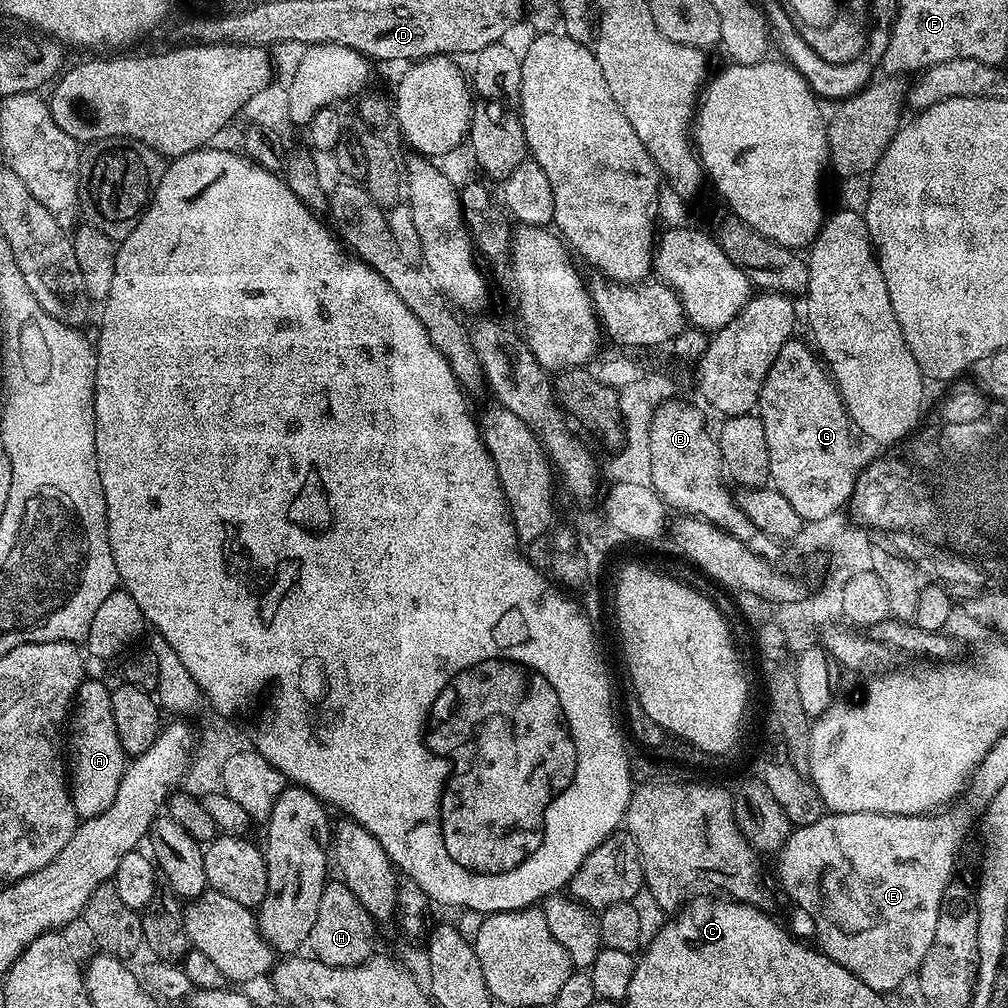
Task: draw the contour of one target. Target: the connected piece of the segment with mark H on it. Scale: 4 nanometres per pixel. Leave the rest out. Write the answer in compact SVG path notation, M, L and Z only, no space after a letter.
M336 878L324 885L322 903L318 905L318 918L314 921L314 930L310 930L307 947L311 955L326 966L358 966L374 954L375 948L372 947L376 944L376 924L377 921L368 913L366 906L354 898L343 880Z

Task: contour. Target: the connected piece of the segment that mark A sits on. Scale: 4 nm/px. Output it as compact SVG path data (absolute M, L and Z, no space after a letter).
M85 678L76 691L74 707L70 712L70 728L72 724L72 737L66 740L66 760L70 765L70 791L74 810L80 820L89 820L102 810L110 807L114 797L118 795L118 786L122 782L122 774L126 767L126 757L122 750L122 742L118 742L118 730L114 726L114 706L112 705L112 693L109 685L104 685L100 680Z

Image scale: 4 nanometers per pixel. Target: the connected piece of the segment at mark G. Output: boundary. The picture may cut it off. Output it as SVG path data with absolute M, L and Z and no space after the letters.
M793 338L782 346L782 350L778 350L778 358L774 358L774 366L770 366L770 370L766 374L766 382L760 391L760 402L758 405L758 415L762 426L766 430L766 450L770 450L771 487L780 492L782 498L786 498L786 502L790 502L790 506L794 506L794 510L798 510L798 514L804 521L817 517L825 517L828 514L841 511L845 499L851 497L858 473L858 465L856 466L856 444L852 441L852 436L854 437L852 419L848 416L844 399L840 396L840 390L836 386L835 379L830 375L829 369L822 363L821 357L814 351L813 345L811 343L808 344L803 344L799 338Z

